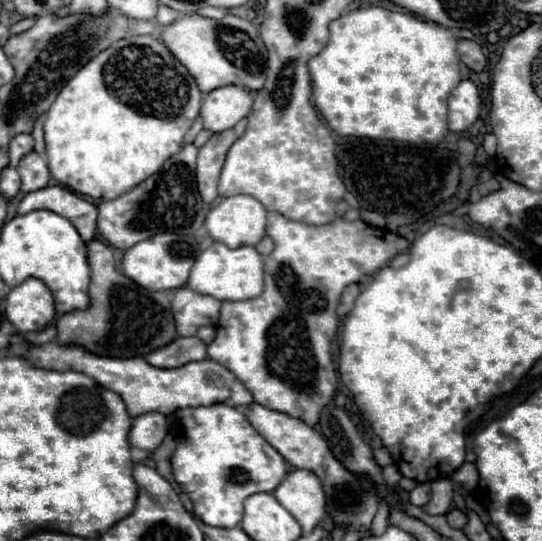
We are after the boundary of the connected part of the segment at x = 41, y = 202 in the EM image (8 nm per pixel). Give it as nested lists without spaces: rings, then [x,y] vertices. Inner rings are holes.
[[[54,184],[54,186],[46,186],[42,190],[26,194],[18,206],[18,214],[28,214],[28,212],[40,210],[40,208],[52,210],[52,212],[68,218],[76,226],[76,230],[84,242],[90,242],[96,236],[98,208],[68,188]]]

